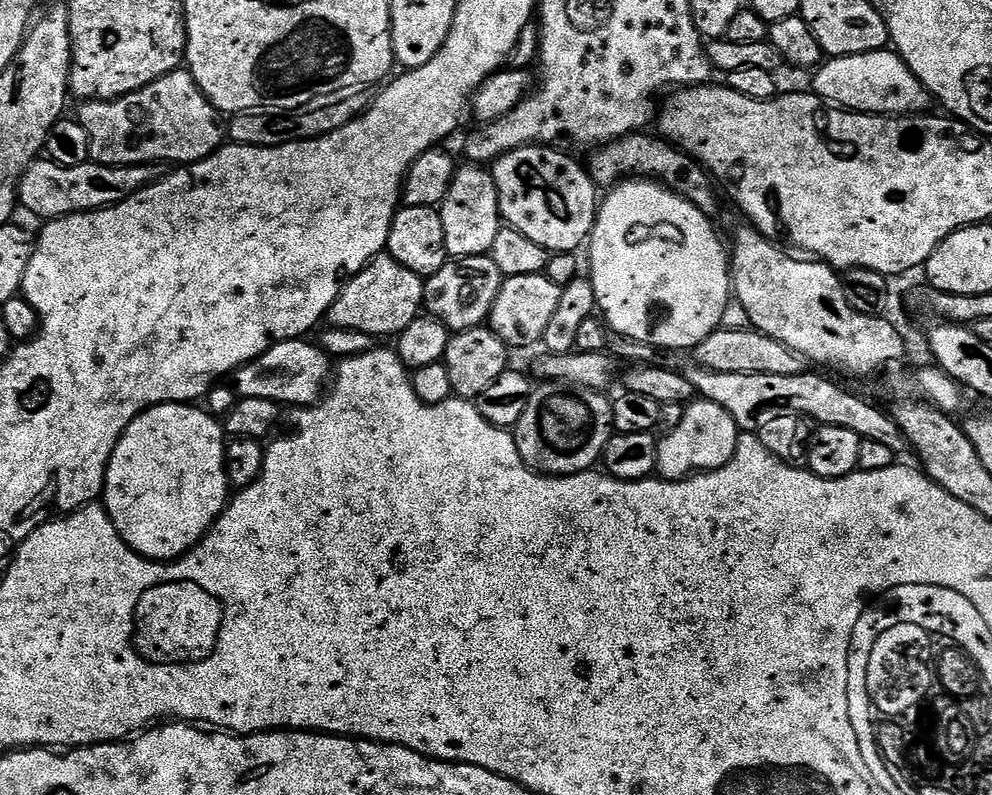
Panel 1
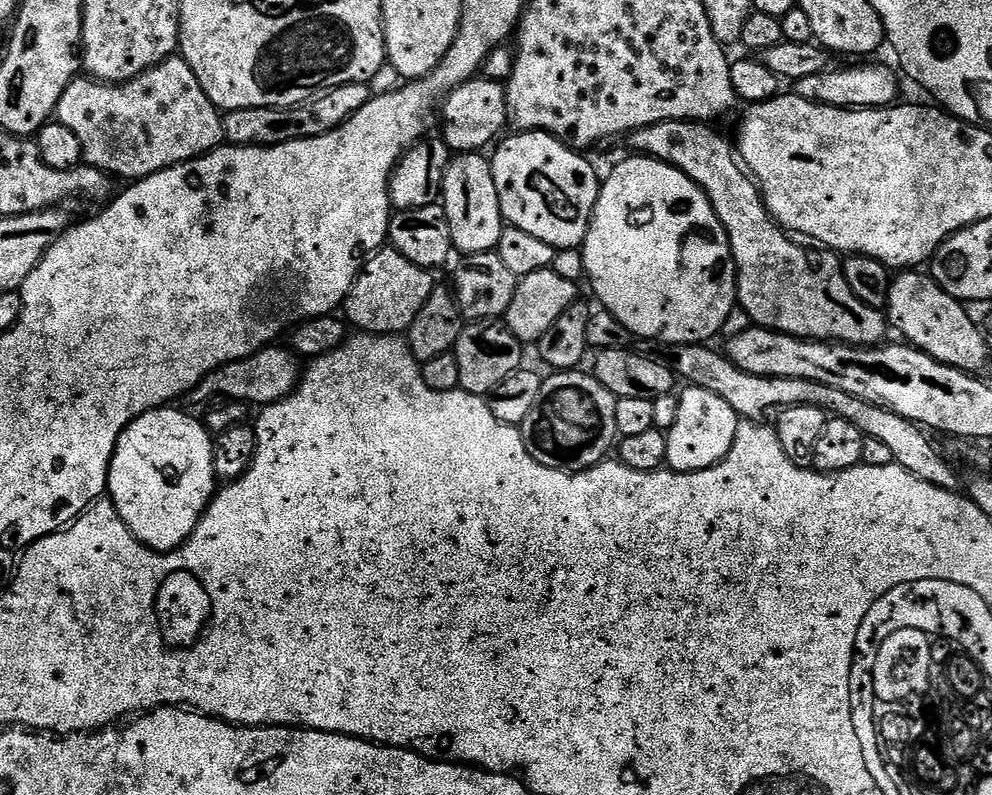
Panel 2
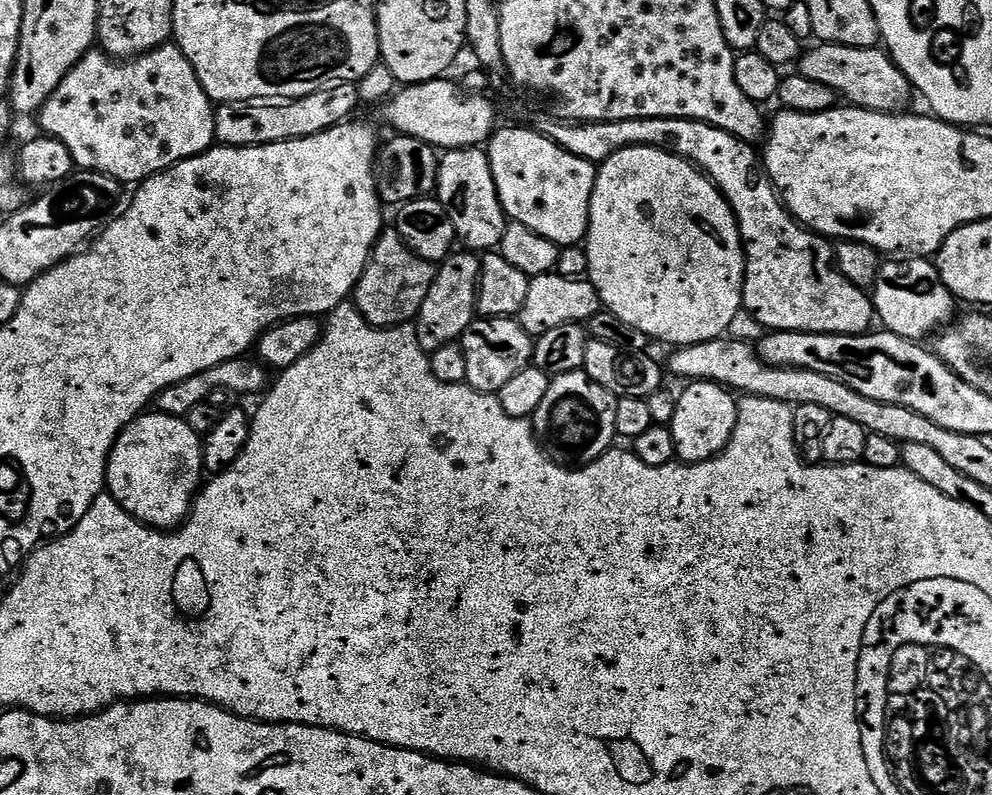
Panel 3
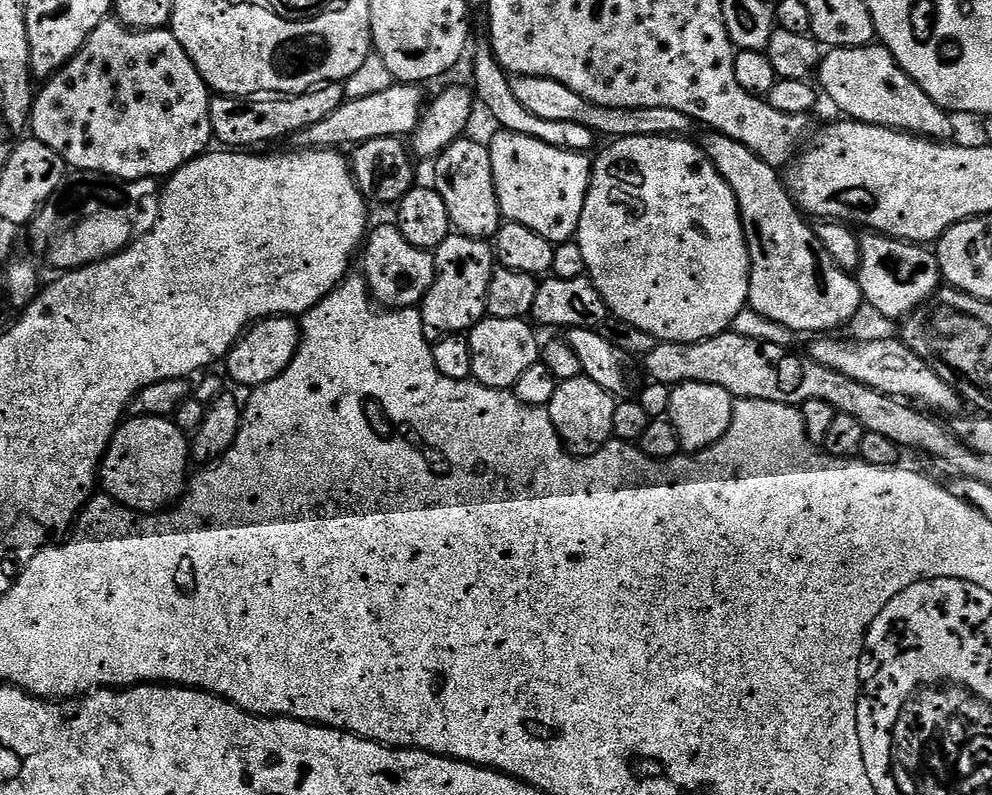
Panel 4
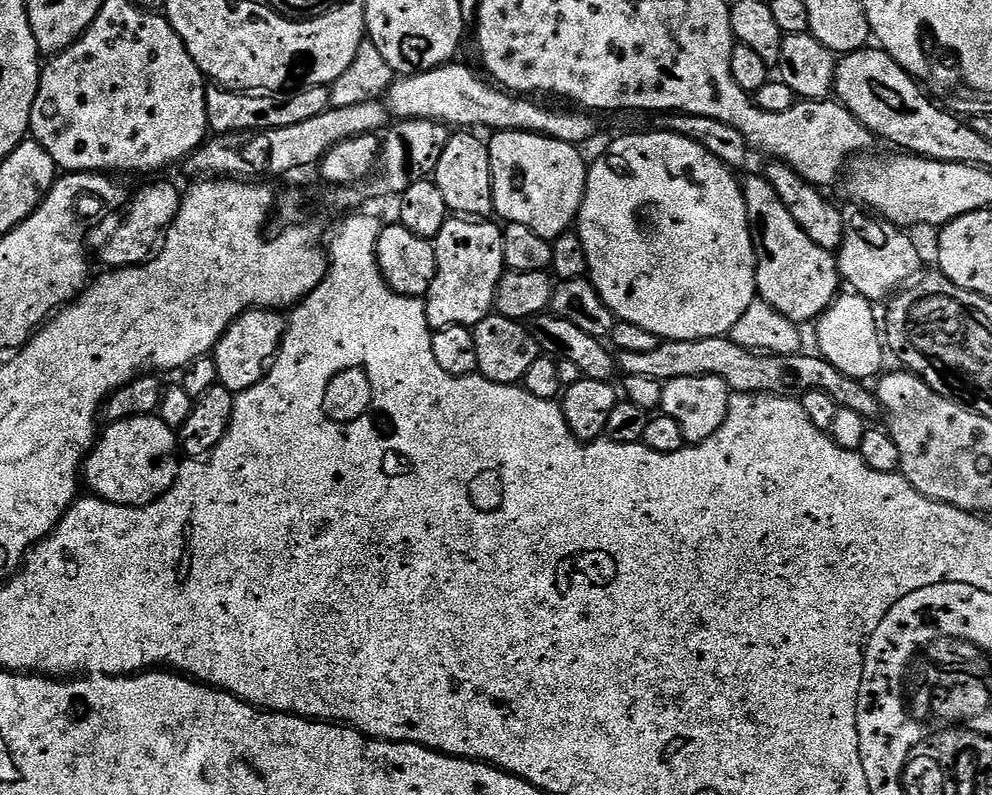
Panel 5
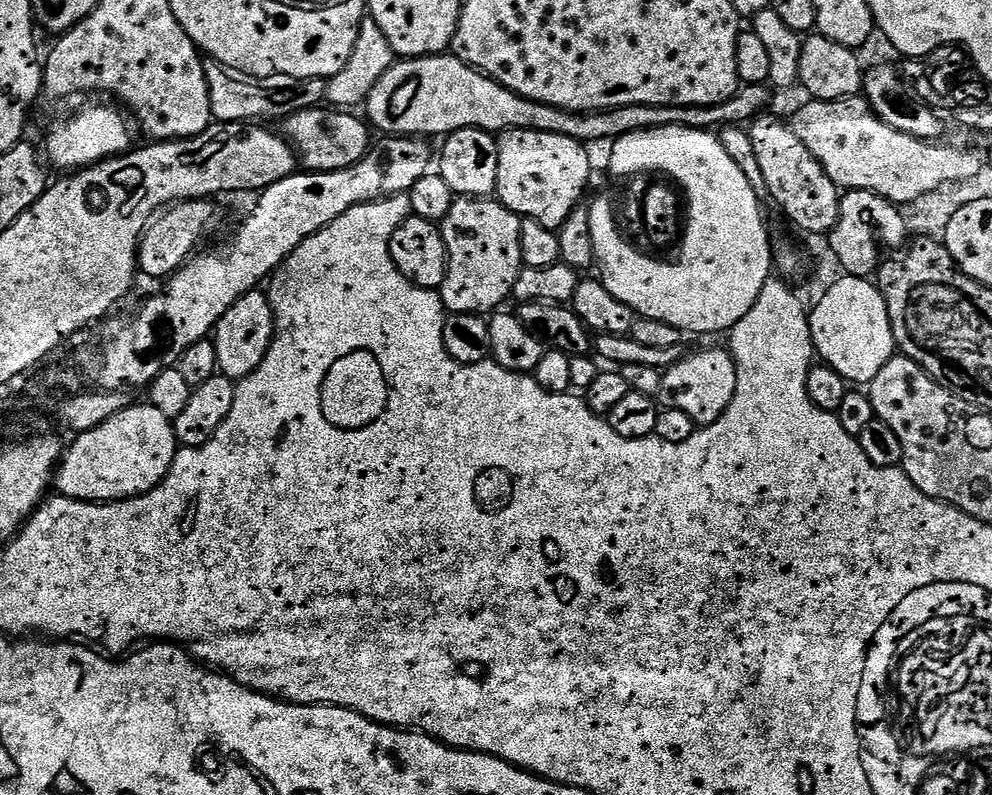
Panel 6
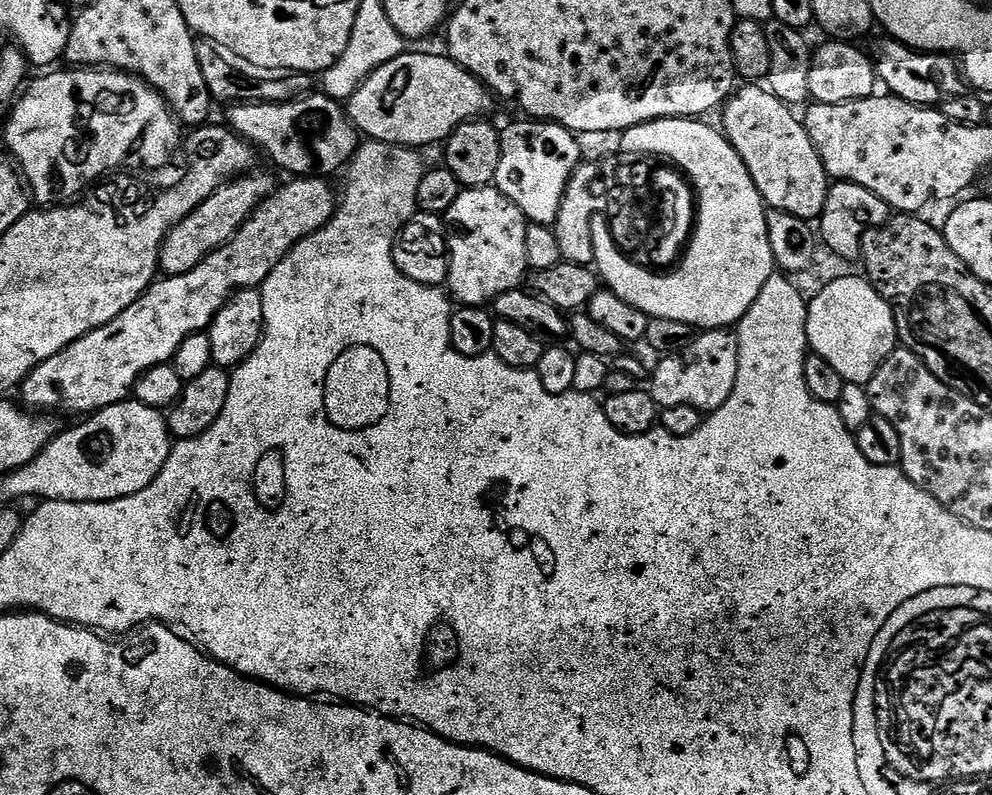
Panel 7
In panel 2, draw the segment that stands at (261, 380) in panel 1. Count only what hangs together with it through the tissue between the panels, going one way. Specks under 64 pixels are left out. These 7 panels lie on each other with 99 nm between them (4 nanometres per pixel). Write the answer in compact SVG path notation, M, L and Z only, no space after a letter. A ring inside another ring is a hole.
M265 346L252 356L242 358L238 362L224 364L218 370L214 370L192 389L190 399L196 404L207 405L217 398L223 398L228 402L239 402L249 406L255 404L267 406L285 400L292 395L292 391L302 379L302 364L295 352L287 347L284 347L285 349L276 347L280 346ZM215 396L220 397L215 398ZM207 400L212 401L207 402Z

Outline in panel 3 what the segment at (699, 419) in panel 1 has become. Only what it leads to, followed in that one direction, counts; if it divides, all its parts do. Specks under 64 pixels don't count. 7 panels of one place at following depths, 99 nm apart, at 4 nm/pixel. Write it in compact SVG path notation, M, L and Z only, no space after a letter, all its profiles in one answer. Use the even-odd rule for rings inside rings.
M697 380L685 388L688 389L676 396L676 409L670 425L674 434L676 460L682 464L713 460L734 434L737 397L724 385L714 384L711 380Z

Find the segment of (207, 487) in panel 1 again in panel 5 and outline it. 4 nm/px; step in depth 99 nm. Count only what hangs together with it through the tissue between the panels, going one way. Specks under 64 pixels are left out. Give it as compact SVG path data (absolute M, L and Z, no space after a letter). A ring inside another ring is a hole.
M159 415L134 416L130 420L120 420L117 424L108 424L105 429L105 432L103 429L99 433L92 451L82 465L83 483L88 483L99 499L108 500L111 504L141 508L157 500L172 487L178 471L177 461L172 461L178 456L178 436L170 426L166 426L166 422L160 420Z

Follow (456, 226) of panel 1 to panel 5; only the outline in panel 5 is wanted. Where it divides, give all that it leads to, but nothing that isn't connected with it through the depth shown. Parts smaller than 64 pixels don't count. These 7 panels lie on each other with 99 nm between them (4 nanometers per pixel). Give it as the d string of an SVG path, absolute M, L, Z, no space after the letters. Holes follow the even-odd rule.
M468 130L449 135L446 150L442 150L442 158L438 161L434 173L438 190L442 190L442 198L446 198L449 213L460 218L488 218L494 212L490 154L487 143L476 136L479 135Z

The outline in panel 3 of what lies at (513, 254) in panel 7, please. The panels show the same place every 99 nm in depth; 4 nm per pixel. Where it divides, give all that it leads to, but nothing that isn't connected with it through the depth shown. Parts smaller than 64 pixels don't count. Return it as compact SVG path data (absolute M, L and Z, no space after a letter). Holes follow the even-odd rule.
M468 250L453 251L436 269L436 277L414 321L418 346L431 353L447 344L455 344L477 319L476 290L480 286L480 256Z

